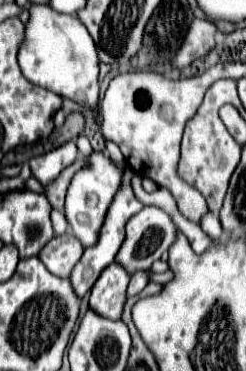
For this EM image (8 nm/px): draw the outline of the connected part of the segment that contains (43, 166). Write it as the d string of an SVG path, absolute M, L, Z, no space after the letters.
M68 141L56 149L52 149L50 153L46 155L40 155L40 157L34 157L30 159L30 167L32 167L32 175L44 185L44 183L50 183L52 179L56 179L56 175L60 175L60 171L68 165L74 163L76 159L76 143L74 141Z

